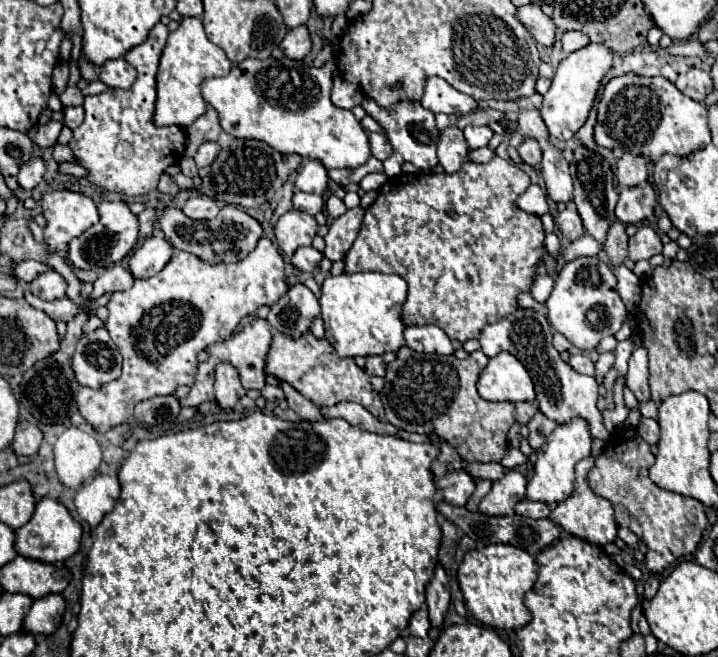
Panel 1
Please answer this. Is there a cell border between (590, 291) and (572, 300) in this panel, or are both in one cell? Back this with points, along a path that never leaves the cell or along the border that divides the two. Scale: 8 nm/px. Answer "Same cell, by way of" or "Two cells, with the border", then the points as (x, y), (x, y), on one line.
Same cell, by way of (580, 298)

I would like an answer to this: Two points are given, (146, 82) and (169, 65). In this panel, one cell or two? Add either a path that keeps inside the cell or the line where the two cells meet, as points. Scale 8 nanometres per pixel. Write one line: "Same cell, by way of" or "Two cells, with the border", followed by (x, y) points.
Two cells, with the border (169, 33), (168, 40), (164, 45), (164, 49), (162, 49), (159, 69), (156, 75), (157, 99), (152, 121), (158, 127), (178, 126), (185, 130)

